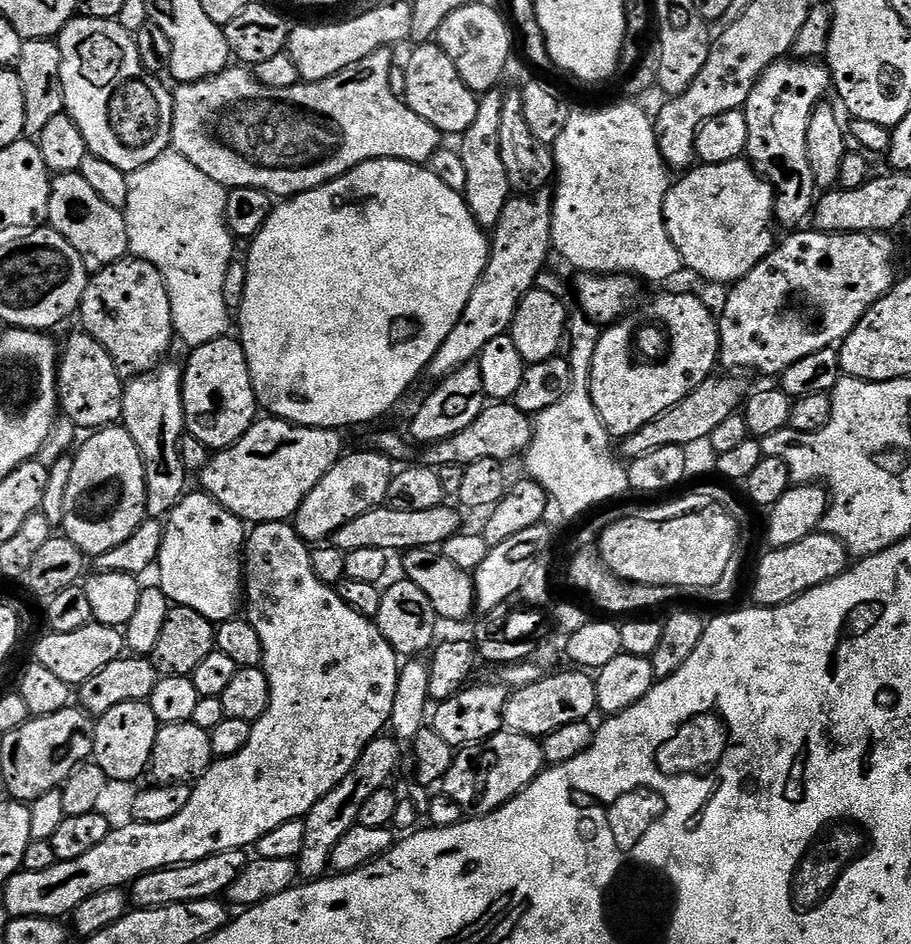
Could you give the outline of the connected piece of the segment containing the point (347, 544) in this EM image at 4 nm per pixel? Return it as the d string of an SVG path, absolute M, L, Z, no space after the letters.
M387 506L375 508L354 518L354 522L346 522L346 526L337 530L334 547L346 554L354 550L382 550L389 554L403 554L415 548L439 549L462 530L459 516L461 513L455 507L448 507L421 510L419 514L405 514L403 510L394 510Z

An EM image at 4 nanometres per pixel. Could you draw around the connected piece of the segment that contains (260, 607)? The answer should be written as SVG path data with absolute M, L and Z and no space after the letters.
M279 520L269 524L257 524L247 533L242 553L242 596L246 601L246 608L248 604L246 619L249 624L254 626L254 630L258 630L258 642L262 642L262 654L264 655L262 667L270 686L268 713L254 721L250 742L246 742L246 746L242 750L238 750L238 754L217 759L208 767L203 778L197 780L192 788L190 802L186 802L186 810L182 810L182 814L174 814L174 818L157 824L128 822L125 828L120 828L117 832L116 829L109 831L106 842L102 842L101 845L96 846L89 853L82 854L82 858L59 861L50 870L42 870L41 872L21 870L18 874L14 874L14 878L10 878L2 886L2 892L4 892L2 907L8 911L9 917L51 916L53 918L64 918L82 902L86 902L86 898L90 898L90 894L98 894L102 890L110 890L111 888L130 886L135 880L150 874L154 870L174 868L178 864L198 862L210 854L218 854L235 848L241 850L251 849L263 836L270 834L270 830L278 830L278 826L282 826L282 822L304 820L308 815L308 811L323 796L330 794L330 790L337 788L342 782L342 778L346 778L346 774L350 774L350 770L364 752L364 747L385 731L386 725L391 718L391 711L394 709L395 691L398 690L400 669L402 667L401 657L397 656L395 650L390 646L390 642L386 642L386 638L382 638L378 626L373 621L368 620L362 614L358 614L358 610L350 610L350 606L346 606L346 602L342 602L342 598L336 593L335 587L330 584L323 584L318 578L318 574L314 574L309 545L297 536L295 527L291 523Z

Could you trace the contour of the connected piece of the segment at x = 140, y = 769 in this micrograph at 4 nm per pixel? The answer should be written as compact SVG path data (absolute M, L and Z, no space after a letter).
M122 702L122 706L106 710L106 714L96 720L92 760L108 775L109 781L121 780L128 784L148 772L148 763L159 729L154 710L147 702Z

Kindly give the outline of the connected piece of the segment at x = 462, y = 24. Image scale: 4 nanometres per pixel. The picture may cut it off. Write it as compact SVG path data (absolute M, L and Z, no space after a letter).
M473 2L470 6L462 6L442 22L434 40L445 54L454 62L462 82L470 91L483 94L491 92L504 76L508 68L508 59L514 56L514 32L509 21L500 16L488 4Z

